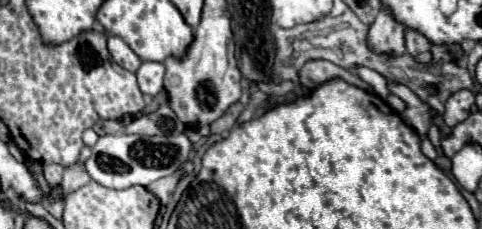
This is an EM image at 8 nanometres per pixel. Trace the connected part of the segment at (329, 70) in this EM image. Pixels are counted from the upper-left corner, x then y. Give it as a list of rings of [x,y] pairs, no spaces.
[[[308,61],[302,71],[300,71],[300,83],[304,87],[308,87],[310,91],[324,85],[326,81],[332,81],[332,79],[342,79],[354,87],[360,87],[364,91],[372,91],[372,87],[368,87],[368,83],[364,83],[358,75],[352,75],[350,71],[330,63],[330,61]]]

